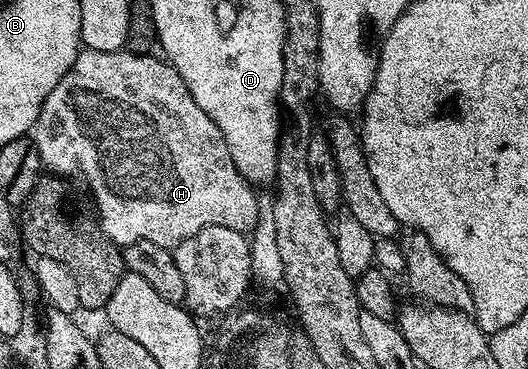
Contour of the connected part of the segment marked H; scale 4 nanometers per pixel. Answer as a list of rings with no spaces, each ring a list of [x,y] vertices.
[[[123,48],[116,52],[79,49],[72,68],[68,68],[68,72],[64,72],[60,84],[56,84],[56,88],[52,88],[52,92],[48,92],[38,113],[38,118],[34,121],[32,137],[38,154],[42,158],[43,167],[54,176],[61,176],[67,180],[83,178],[86,181],[86,186],[90,189],[91,196],[94,197],[93,205],[96,207],[98,223],[101,224],[104,233],[119,248],[140,240],[150,240],[155,244],[173,248],[179,246],[188,236],[200,232],[200,228],[209,226],[223,226],[243,232],[252,231],[260,213],[260,203],[258,204],[258,198],[254,195],[255,187],[247,182],[244,176],[240,176],[236,164],[232,164],[232,156],[228,152],[228,144],[224,144],[224,136],[220,136],[220,128],[216,128],[216,124],[202,111],[200,104],[196,104],[196,100],[192,100],[184,80],[180,80],[180,76],[169,62],[161,57],[158,58],[153,58],[150,54],[133,54],[130,48]]]

